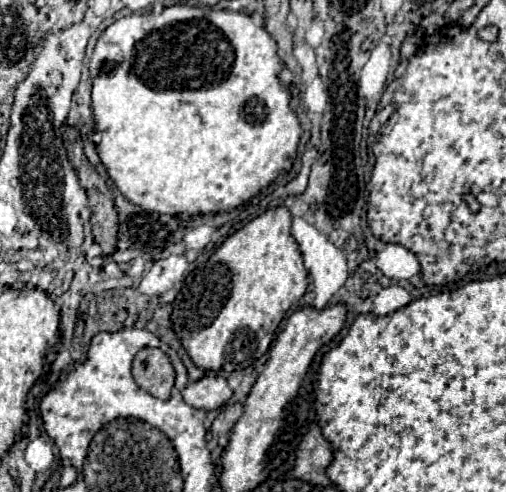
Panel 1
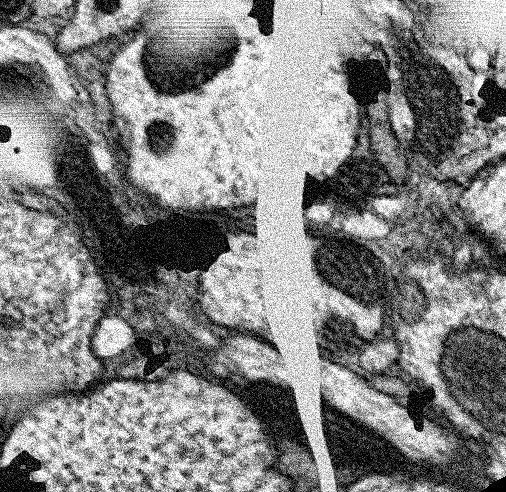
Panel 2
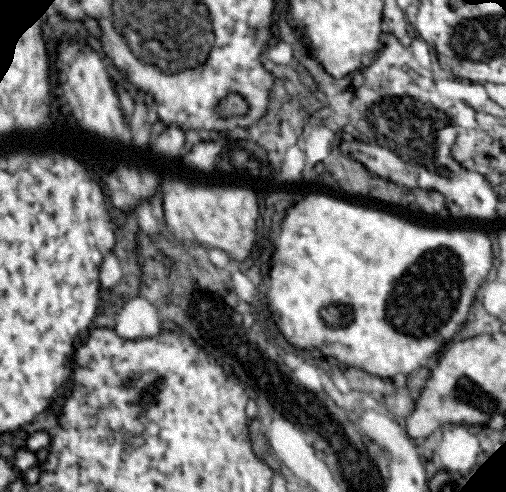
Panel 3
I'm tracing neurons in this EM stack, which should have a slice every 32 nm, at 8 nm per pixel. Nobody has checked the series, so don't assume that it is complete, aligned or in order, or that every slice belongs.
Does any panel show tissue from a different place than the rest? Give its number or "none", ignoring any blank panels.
none

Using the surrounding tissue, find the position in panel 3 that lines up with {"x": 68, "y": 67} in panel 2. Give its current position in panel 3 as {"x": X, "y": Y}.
{"x": 395, "y": 421}

